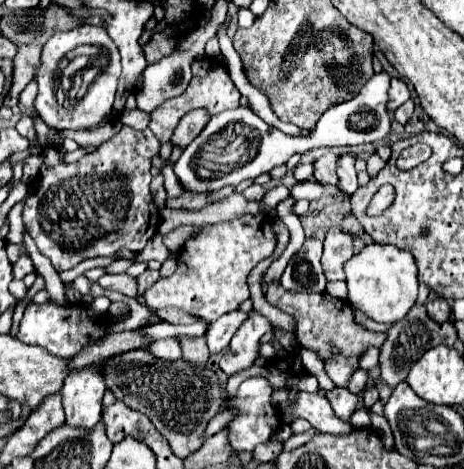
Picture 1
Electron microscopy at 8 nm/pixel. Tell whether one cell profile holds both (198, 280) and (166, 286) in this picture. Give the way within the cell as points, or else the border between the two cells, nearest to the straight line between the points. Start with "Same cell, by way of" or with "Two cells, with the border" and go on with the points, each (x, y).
Same cell, by way of (182, 286)

